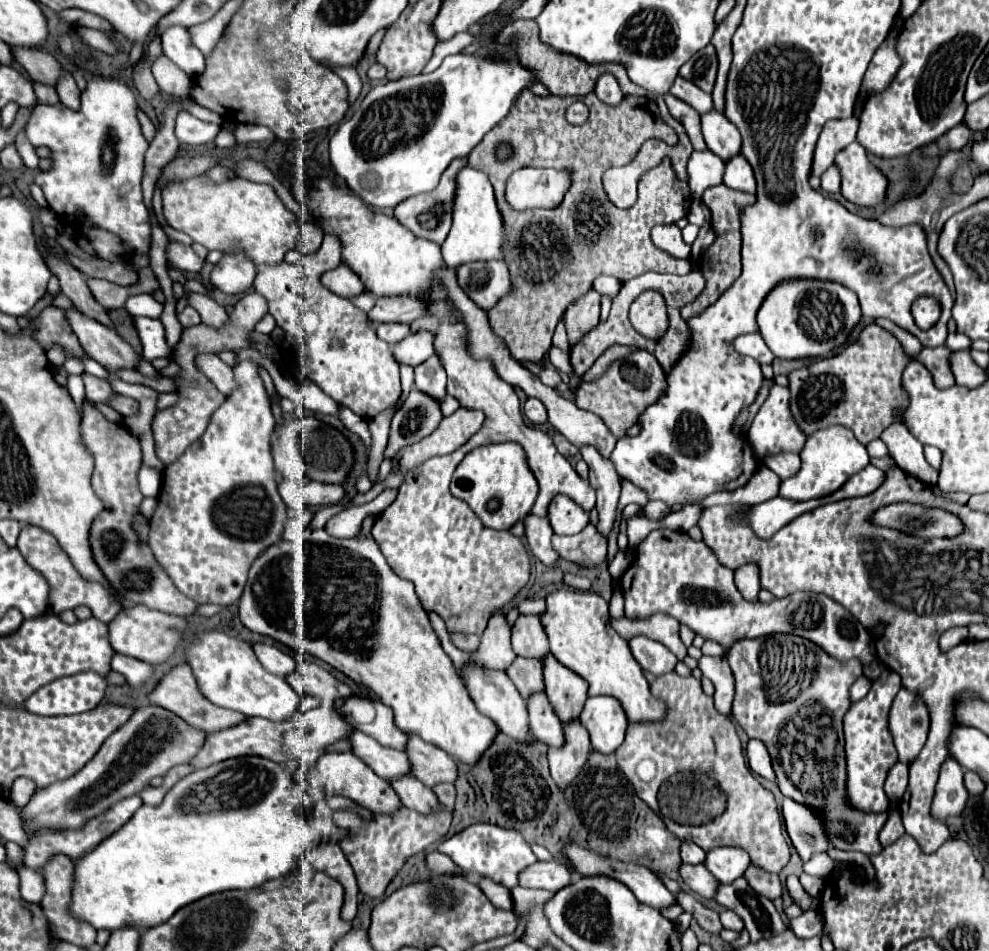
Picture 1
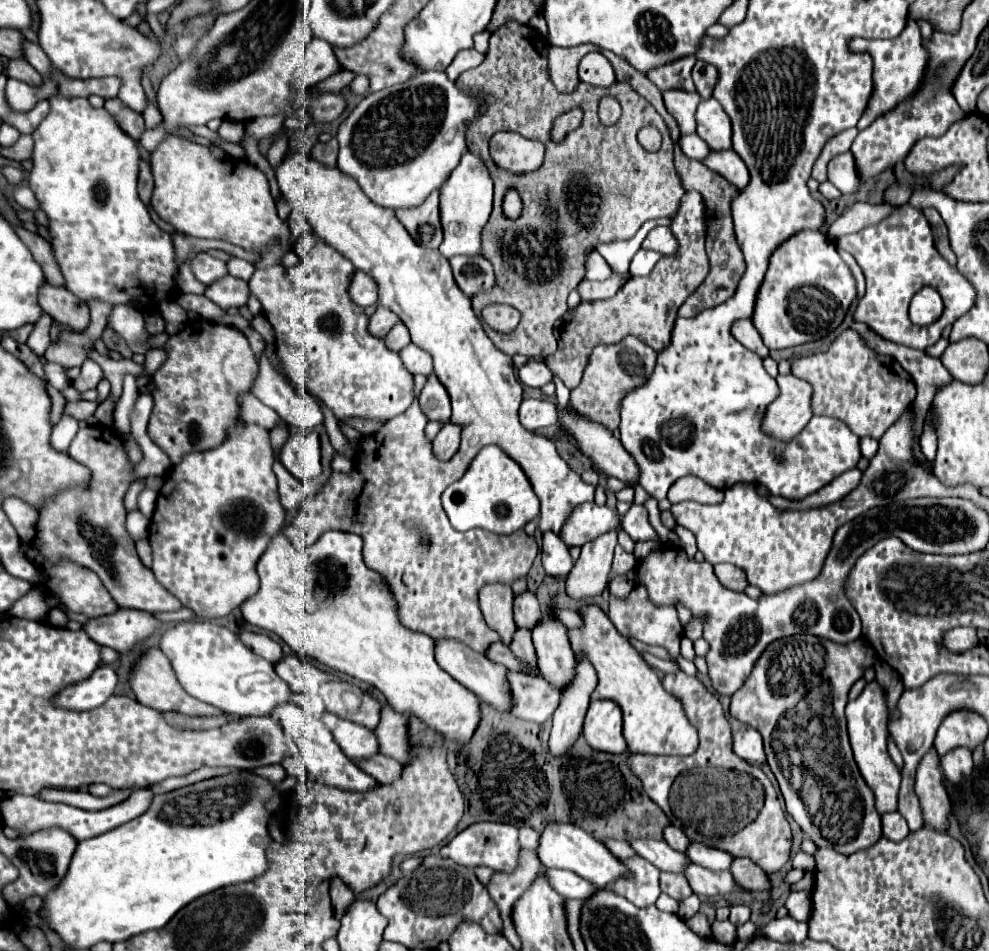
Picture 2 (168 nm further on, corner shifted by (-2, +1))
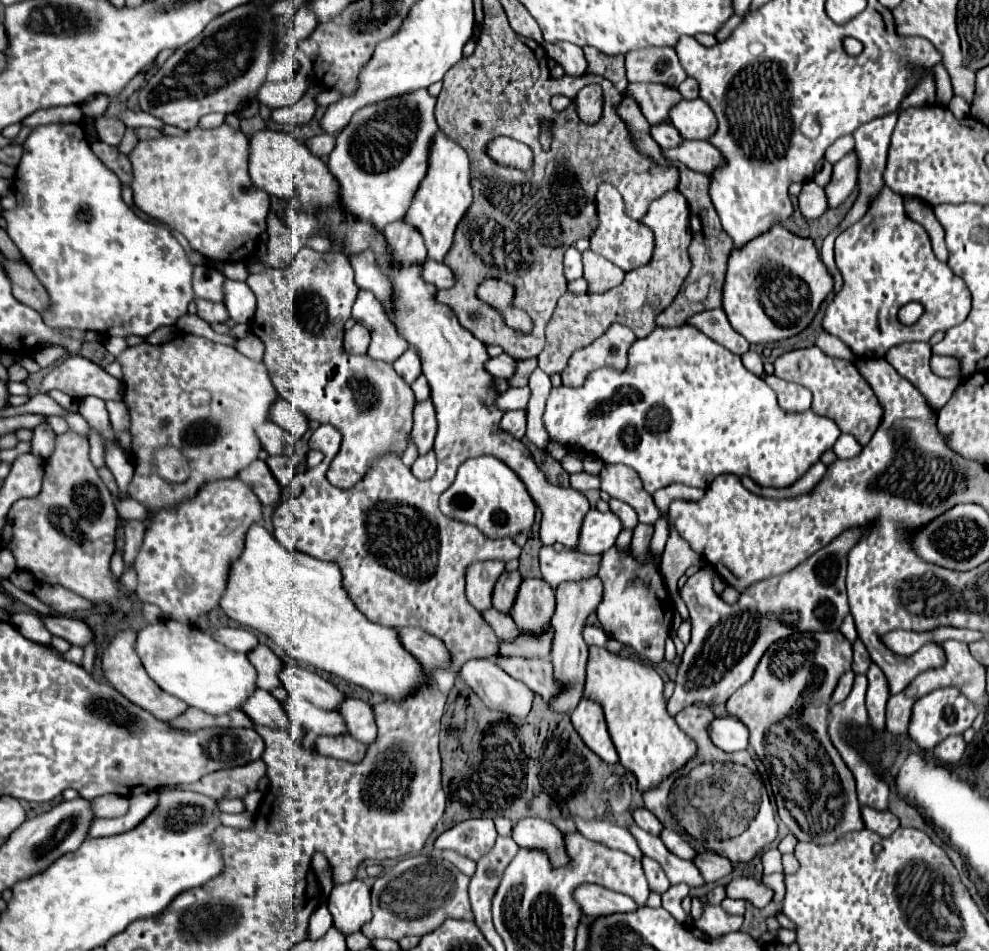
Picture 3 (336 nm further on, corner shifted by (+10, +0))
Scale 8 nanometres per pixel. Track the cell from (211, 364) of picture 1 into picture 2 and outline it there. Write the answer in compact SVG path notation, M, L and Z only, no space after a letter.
M246 394L242 398L242 418L244 418L244 422L256 422L258 426L266 428L268 432L276 426L286 426L286 422L272 408L262 404L252 394Z

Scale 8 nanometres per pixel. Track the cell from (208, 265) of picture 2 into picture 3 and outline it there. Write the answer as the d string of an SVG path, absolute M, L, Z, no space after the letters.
M196 265L194 267L192 285L194 285L196 297L212 299L212 301L224 301L222 281L224 281L224 275L218 269L214 269L210 265Z

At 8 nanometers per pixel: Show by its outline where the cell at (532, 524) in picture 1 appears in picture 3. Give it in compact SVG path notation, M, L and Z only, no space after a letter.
M540 547L540 571L542 579L556 589L562 581L578 581L598 573L602 555L586 555L576 549L564 549L556 553L552 547Z

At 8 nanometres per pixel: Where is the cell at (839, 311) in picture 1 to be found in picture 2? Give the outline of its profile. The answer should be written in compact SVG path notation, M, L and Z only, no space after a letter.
M802 230L794 236L790 236L786 242L782 242L770 256L768 272L758 288L756 302L754 302L754 314L752 324L760 332L764 344L770 350L776 348L792 348L800 346L818 338L824 338L834 328L840 326L844 320L844 314L848 312L852 300L856 300L856 284L850 268L844 264L840 254L836 252L836 246L828 240L826 234L818 230Z

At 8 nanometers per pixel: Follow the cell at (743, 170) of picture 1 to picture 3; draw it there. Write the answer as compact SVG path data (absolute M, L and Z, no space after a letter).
M684 141L680 147L664 151L664 157L680 161L692 171L704 175L712 175L716 169L722 169L726 165L726 159L710 141Z

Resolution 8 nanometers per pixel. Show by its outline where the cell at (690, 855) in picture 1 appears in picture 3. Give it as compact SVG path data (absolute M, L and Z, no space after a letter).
M636 809L634 811L634 821L636 821L636 825L638 827L642 827L644 831L648 831L648 833L652 833L652 835L660 835L662 833L662 823L648 811L648 809Z

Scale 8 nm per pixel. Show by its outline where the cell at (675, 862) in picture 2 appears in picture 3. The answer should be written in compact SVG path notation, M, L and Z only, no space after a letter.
M574 819L578 831L596 843L602 843L610 849L618 849L624 851L628 855L632 855L634 859L642 859L644 853L638 847L638 841L632 837L632 833L624 827L612 825L610 821L584 821L584 819Z

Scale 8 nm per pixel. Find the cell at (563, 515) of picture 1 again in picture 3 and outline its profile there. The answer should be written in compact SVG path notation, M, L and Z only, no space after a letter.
M590 509L580 527L578 551L604 553L614 545L620 531L622 531L620 519L612 511L600 513L598 509Z

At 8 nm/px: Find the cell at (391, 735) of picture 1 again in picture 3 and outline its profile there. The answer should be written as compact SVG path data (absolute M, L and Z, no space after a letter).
M286 665L280 679L290 695L298 693L324 711L336 711L336 705L340 705L340 701L346 697L342 691L338 691L338 687L298 665Z

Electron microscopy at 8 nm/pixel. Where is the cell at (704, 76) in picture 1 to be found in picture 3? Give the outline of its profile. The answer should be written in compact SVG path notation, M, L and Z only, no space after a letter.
M686 77L686 79L680 83L678 91L682 93L684 99L696 99L696 97L698 97L698 81L692 79L692 77Z

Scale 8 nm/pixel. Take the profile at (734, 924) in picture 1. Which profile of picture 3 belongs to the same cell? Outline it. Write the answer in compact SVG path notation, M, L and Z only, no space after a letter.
M724 899L720 907L730 915L744 915L744 899Z

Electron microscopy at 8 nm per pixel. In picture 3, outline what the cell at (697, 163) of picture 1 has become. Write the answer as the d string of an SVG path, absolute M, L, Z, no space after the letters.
M666 123L654 125L654 127L652 127L652 137L654 137L654 141L656 141L662 149L672 149L672 147L676 147L676 145L682 145L682 141L684 141L684 139L680 137L678 129L672 127L672 125L666 125Z

